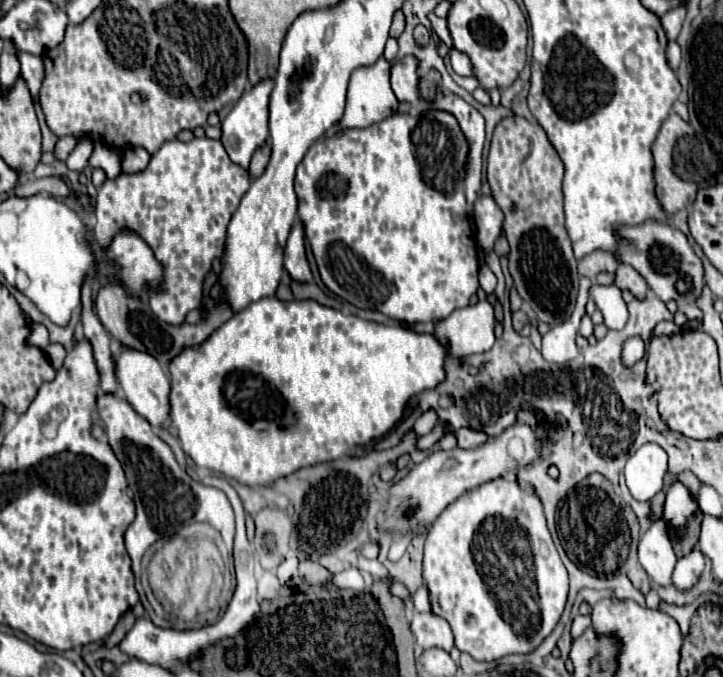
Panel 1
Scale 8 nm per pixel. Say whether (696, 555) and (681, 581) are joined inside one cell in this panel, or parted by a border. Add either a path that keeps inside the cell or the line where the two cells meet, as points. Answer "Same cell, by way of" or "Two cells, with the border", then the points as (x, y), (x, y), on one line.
Same cell, by way of (685, 568)

